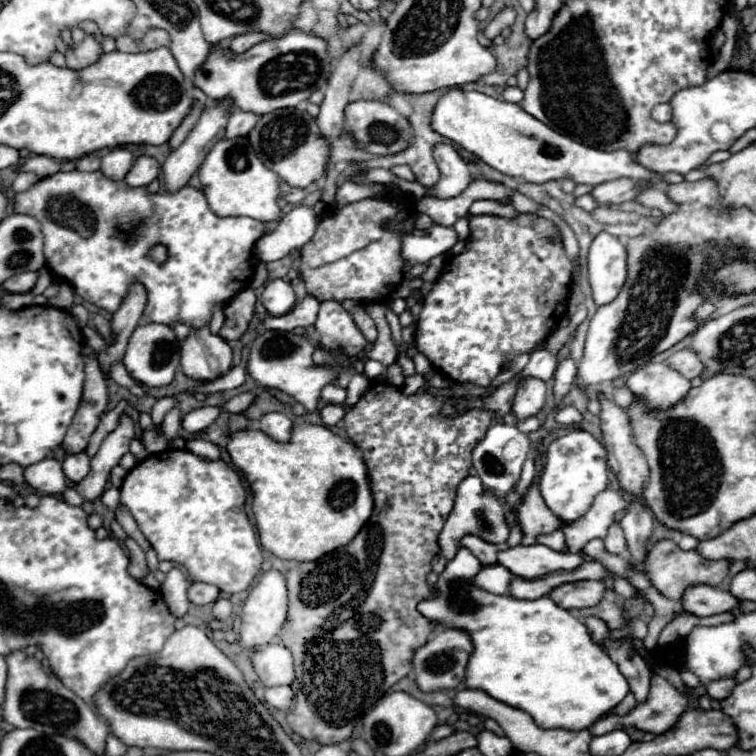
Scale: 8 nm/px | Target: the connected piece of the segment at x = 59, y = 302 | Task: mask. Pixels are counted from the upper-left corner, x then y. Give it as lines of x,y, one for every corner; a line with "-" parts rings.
60,283
60,293
52,299
48,299
48,305
52,307
58,307
58,309
64,309
64,311
70,311
70,307
74,305
74,291
70,287
70,283

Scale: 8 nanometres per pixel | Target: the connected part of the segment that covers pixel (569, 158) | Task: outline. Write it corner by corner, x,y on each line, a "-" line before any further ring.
450,89
436,105
434,113
432,113
432,129
442,133
446,139
450,139
452,143
458,143
460,147
464,147
466,151
474,153
478,159
482,159
486,165
512,175
512,177
522,177
524,181
530,183
546,183
552,179
572,179
574,183
586,183
586,185
600,185
606,181
614,181
614,179
622,179
628,177
636,183
638,193
648,191
650,187
668,187
668,183
664,181
664,177
648,167
644,167
642,163
638,163
638,153
632,151
602,151
602,149
594,149
588,145
582,145
562,133
556,133
554,129
546,127
544,123
540,123
538,119
530,117
520,105
516,103
506,103
494,97
488,97
484,93
478,91
462,91
462,89

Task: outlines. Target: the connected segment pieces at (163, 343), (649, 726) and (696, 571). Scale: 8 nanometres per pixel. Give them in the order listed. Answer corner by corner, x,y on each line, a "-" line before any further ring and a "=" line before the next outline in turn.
162,323
138,325
128,341
128,349
124,353
122,363
128,369
128,373
142,385
164,387
174,379
176,367
180,365
180,347
182,347
182,341
176,337
176,333
168,325
162,325
=
654,675
652,677
652,687
650,687
650,693
646,697
646,701
642,703
636,703
636,707
632,711
628,711
626,715
606,715
602,719
598,719
588,731
592,737
600,737
600,735
606,735
610,731
616,731
616,729
626,729
626,727
636,727
636,729
642,729
642,731
648,731
648,733
664,733
666,729
670,729
670,725
674,725
674,721
680,717
680,713
686,709
686,697
674,689
664,677
660,675
=
662,539
652,545
652,549
646,555
644,565
646,565
644,571
646,571
648,579
652,581
652,585
664,597
674,599
674,601
682,601
684,591
690,585
708,583
710,587
720,587
720,585
724,585
724,579
728,577
728,561
706,561
696,551
682,551
674,541
668,541
668,539

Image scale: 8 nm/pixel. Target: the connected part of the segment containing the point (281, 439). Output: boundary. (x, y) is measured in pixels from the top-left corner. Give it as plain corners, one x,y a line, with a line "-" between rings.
268,413
260,419
260,431
278,443
288,443
292,437
292,417
288,413

